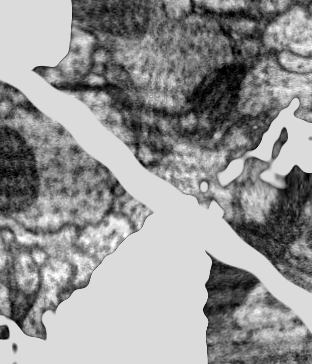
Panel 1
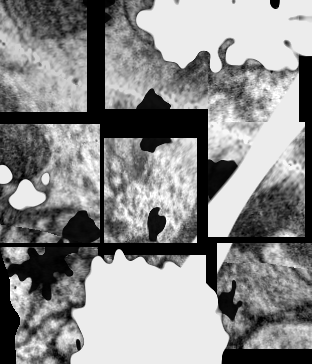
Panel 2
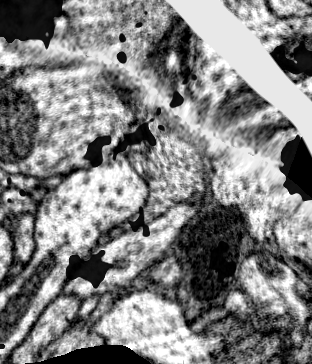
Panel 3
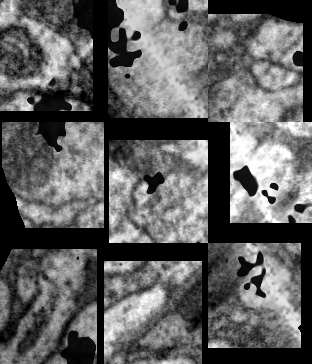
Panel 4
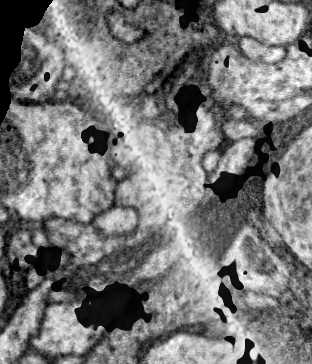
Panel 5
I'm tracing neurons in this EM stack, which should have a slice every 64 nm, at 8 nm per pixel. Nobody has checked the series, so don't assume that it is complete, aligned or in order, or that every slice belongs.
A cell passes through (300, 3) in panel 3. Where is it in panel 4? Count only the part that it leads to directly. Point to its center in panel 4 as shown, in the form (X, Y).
(271, 76)

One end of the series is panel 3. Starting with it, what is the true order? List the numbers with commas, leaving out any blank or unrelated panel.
3, 4, 1, 5, 2

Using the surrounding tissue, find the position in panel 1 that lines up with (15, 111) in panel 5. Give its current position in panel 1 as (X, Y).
(15, 117)

